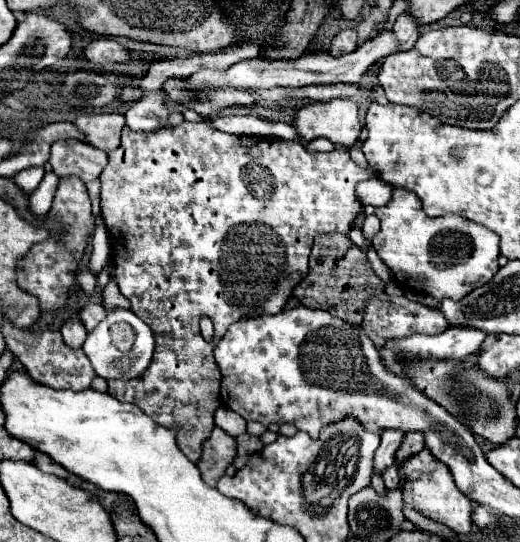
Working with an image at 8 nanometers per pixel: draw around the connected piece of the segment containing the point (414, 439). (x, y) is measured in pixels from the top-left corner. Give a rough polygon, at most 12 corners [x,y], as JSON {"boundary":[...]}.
{"boundary":[[407,432],[397,454],[405,458],[421,452],[425,446],[423,432]]}

